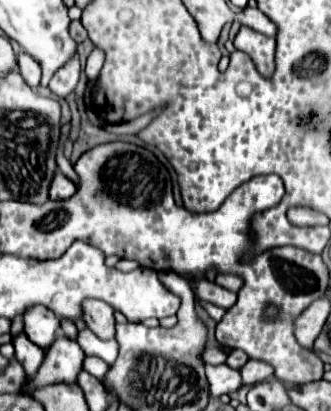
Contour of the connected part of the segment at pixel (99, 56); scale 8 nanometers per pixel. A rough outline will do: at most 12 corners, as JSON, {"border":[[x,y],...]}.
{"border":[[94,48],[86,62],[90,82],[100,74],[104,50]]}

